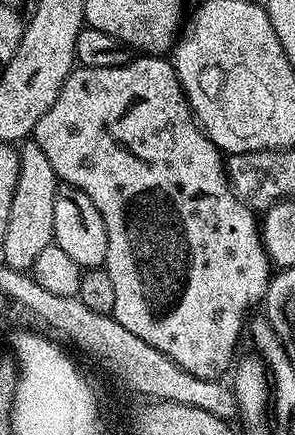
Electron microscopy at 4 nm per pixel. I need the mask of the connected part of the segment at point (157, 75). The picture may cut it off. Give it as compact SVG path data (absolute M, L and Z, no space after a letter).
M137 55L126 65L119 67L74 68L63 83L61 94L55 99L55 103L51 103L43 119L39 119L39 123L33 128L31 137L39 143L39 147L43 147L58 182L83 191L83 195L87 195L87 199L91 199L91 203L99 207L99 215L103 215L103 227L107 227L107 259L103 268L111 275L111 283L115 286L115 307L111 314L115 320L123 323L123 327L127 327L131 335L139 335L139 339L151 343L155 351L167 355L167 359L183 367L183 371L199 379L224 378L224 373L229 373L234 364L233 348L241 333L243 337L243 328L250 316L249 308L252 305L260 306L264 302L271 280L271 262L261 242L258 214L233 194L223 154L193 120L193 112L189 109L189 101L181 89L172 60L161 55Z

